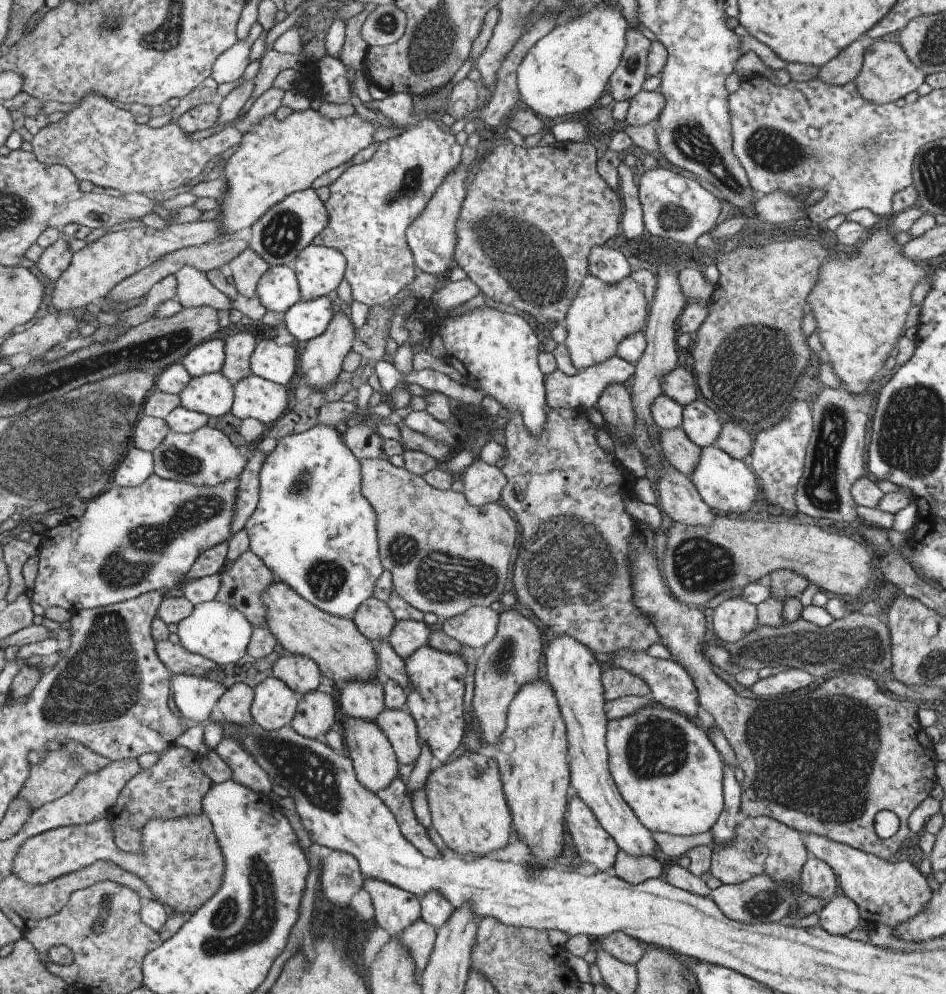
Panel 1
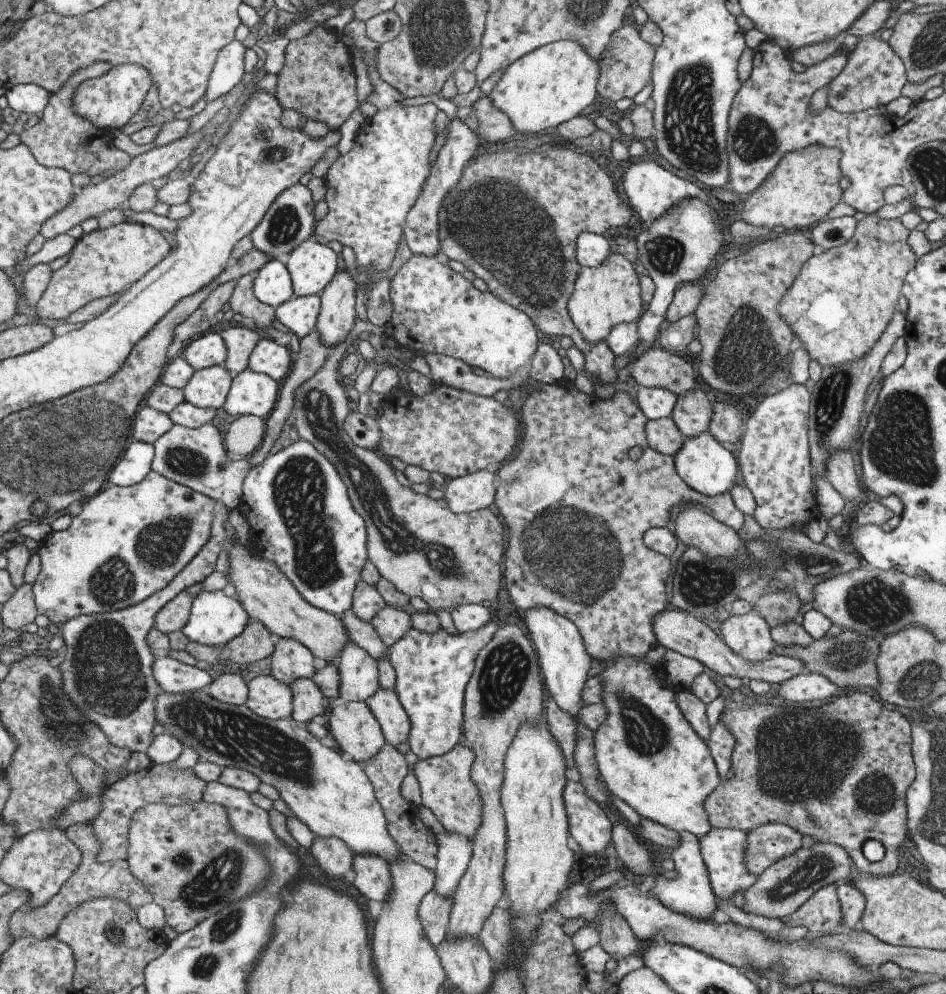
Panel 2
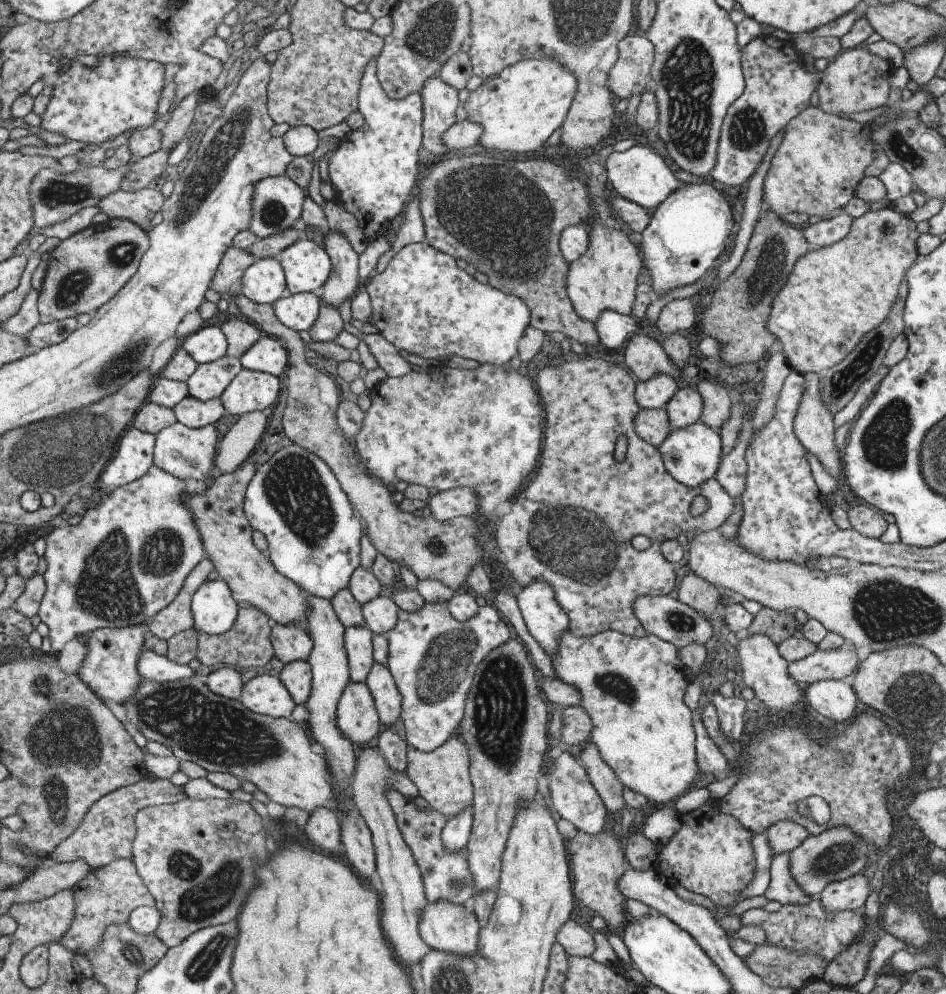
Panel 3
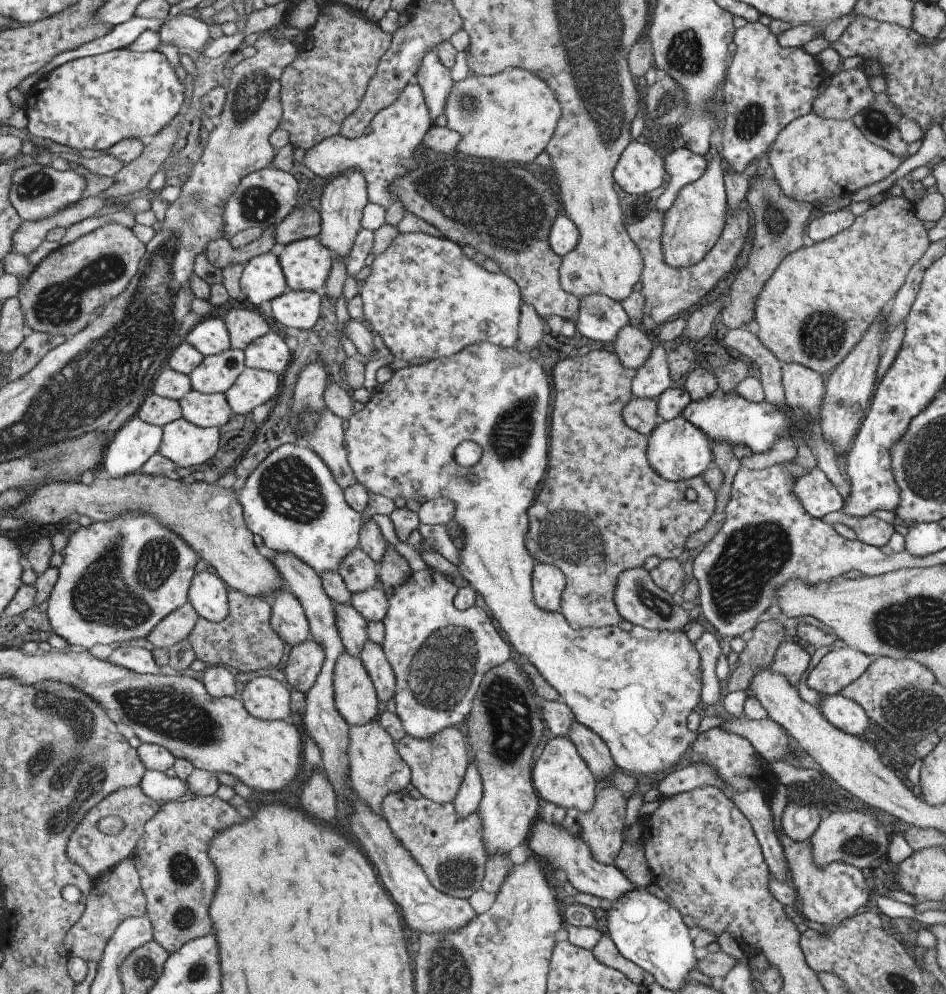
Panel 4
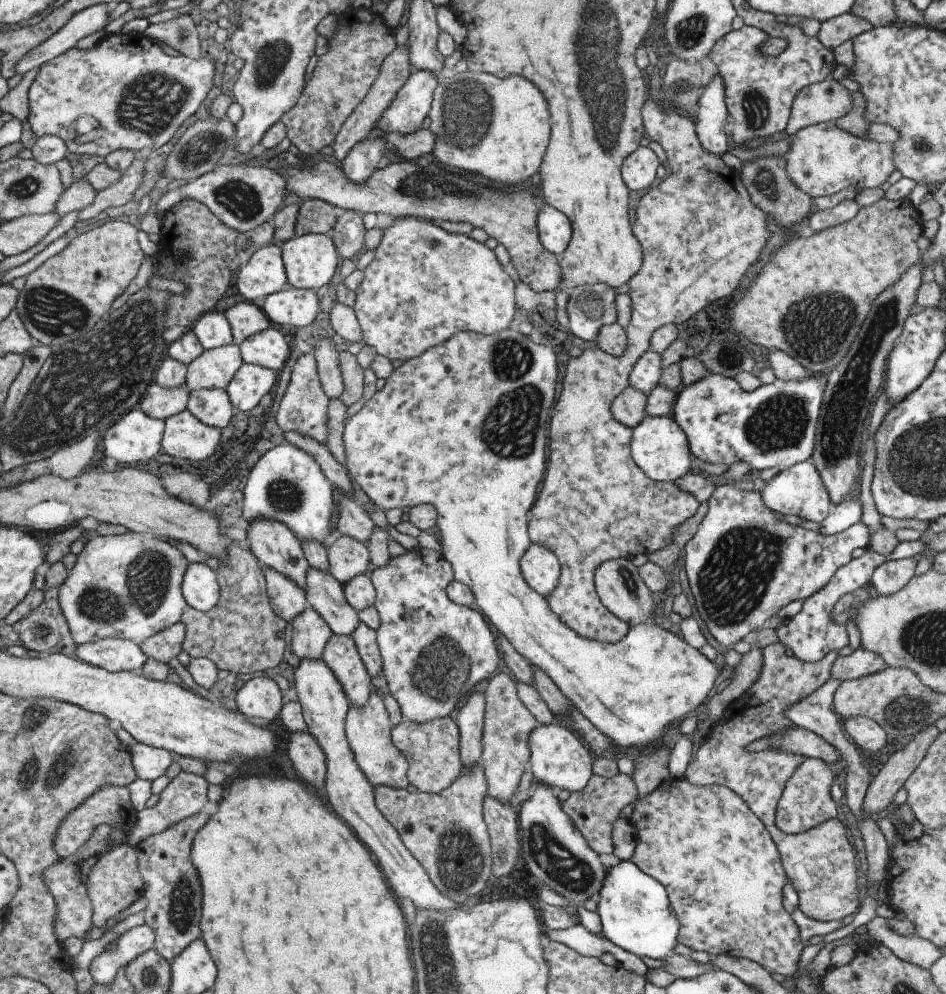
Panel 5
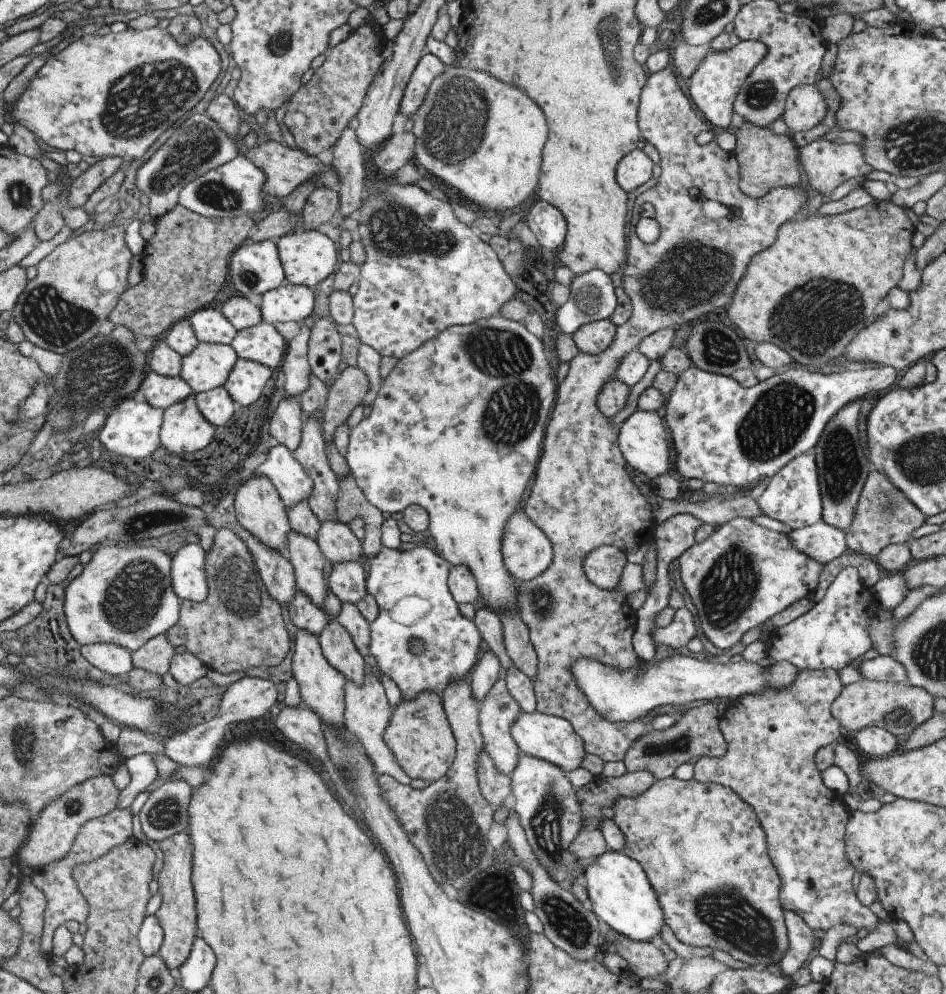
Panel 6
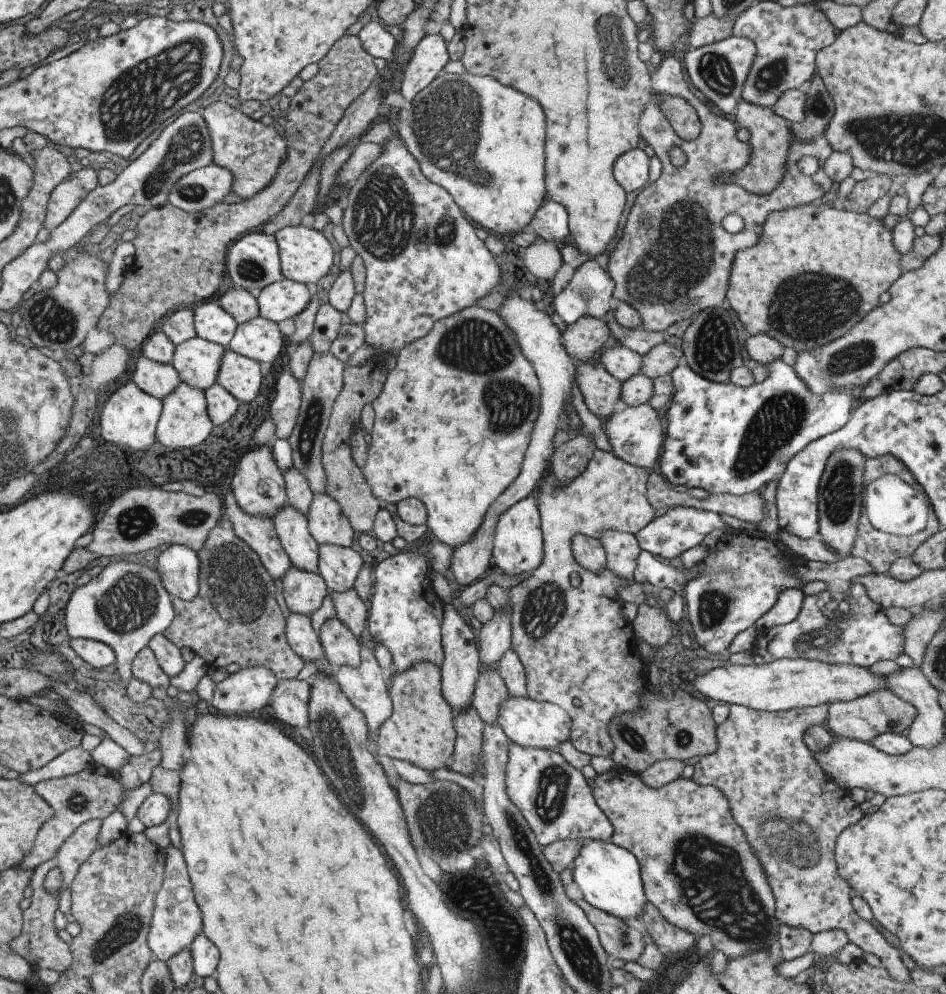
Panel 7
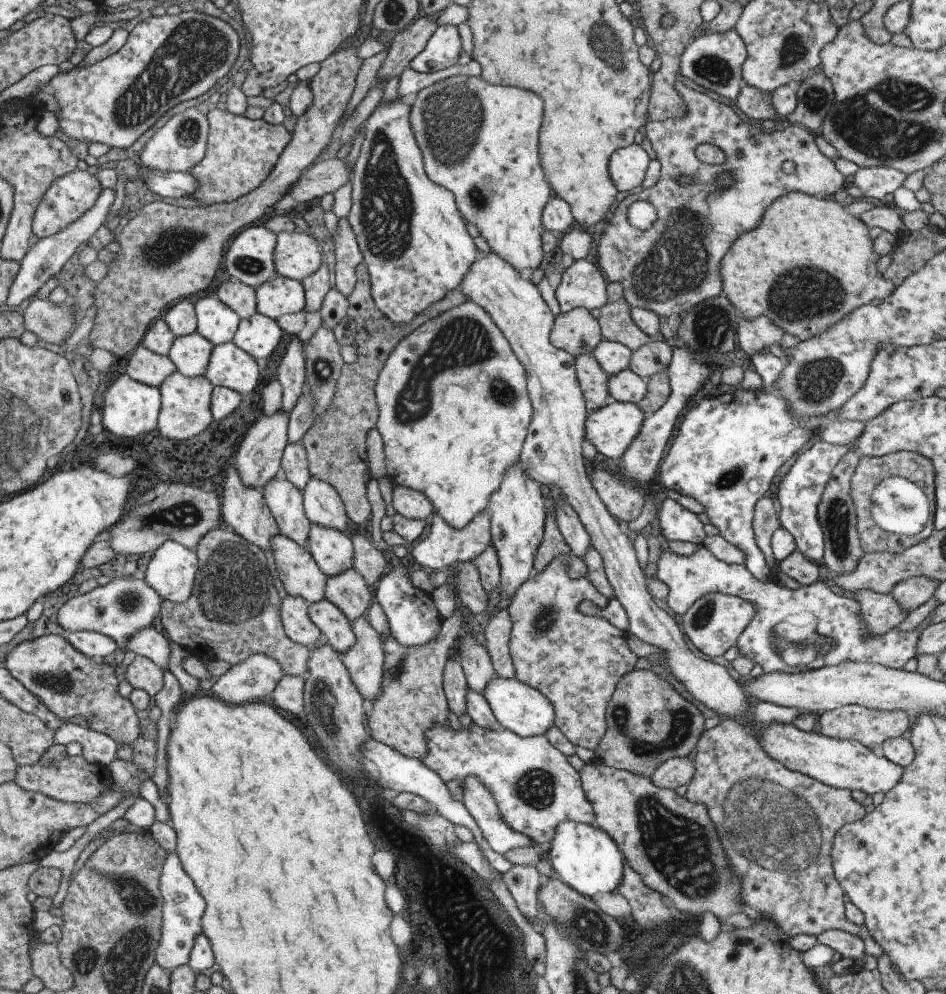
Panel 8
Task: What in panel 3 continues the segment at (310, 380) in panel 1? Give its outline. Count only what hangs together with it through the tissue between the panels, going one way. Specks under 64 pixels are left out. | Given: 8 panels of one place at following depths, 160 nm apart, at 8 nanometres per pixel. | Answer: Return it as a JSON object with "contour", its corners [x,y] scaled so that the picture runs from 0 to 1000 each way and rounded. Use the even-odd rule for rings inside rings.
{"contour":[[[346,233],[341,237],[341,249],[348,258],[350,274],[335,299],[341,306],[357,312],[359,306],[367,300],[371,301],[377,292],[378,257],[360,233]]]}

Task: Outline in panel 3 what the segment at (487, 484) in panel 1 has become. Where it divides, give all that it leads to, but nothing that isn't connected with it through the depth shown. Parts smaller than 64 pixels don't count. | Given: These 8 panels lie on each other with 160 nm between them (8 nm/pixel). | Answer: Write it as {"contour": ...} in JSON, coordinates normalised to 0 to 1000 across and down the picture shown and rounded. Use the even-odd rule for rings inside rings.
{"contour":[[[482,490],[456,496],[450,505],[450,515],[460,523],[469,525],[482,520],[504,516],[504,497],[493,490]]]}

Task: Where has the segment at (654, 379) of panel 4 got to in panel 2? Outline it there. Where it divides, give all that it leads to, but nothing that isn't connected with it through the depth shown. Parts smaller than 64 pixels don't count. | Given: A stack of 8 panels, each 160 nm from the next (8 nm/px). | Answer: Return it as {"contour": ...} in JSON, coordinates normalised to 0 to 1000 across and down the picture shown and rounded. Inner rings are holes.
{"contour":[[[675,389],[671,396],[671,404],[683,423],[695,423],[708,421],[716,400],[701,390]]]}

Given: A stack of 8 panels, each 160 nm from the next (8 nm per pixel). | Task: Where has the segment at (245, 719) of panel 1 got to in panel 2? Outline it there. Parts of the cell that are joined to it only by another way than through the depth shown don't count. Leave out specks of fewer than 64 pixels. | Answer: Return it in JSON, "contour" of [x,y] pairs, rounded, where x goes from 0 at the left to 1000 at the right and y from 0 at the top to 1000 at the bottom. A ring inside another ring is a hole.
{"contour":[[[239,673],[232,680],[228,679],[223,688],[215,690],[216,698],[236,707],[255,710],[261,704],[260,687],[251,678],[244,678]]]}

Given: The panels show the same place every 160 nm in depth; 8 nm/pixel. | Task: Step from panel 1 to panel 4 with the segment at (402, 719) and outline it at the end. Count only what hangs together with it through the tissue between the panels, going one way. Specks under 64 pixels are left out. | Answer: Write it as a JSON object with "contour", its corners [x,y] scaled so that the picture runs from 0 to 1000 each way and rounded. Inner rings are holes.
{"contour":[[[388,643],[379,658],[379,663],[392,684],[397,704],[409,708],[409,705],[418,698],[418,682],[403,650],[399,650]]]}

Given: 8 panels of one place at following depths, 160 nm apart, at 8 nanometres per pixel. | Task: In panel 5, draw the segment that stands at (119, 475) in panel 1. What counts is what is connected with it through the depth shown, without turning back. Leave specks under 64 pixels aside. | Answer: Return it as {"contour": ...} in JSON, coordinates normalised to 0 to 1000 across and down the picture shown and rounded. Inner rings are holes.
{"contour":[[[143,410],[133,414],[124,425],[113,430],[109,443],[109,457],[119,461],[127,469],[153,465],[160,459],[170,455],[170,440],[173,434],[173,423],[155,419],[149,411]]]}

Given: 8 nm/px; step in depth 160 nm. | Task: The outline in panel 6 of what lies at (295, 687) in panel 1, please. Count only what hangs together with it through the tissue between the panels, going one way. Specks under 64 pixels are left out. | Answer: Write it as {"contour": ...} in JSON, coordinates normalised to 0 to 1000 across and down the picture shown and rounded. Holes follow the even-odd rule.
{"contour":[[[254,532],[251,539],[265,556],[280,594],[295,607],[303,608],[314,594],[311,573],[299,555],[278,547],[264,535]]]}

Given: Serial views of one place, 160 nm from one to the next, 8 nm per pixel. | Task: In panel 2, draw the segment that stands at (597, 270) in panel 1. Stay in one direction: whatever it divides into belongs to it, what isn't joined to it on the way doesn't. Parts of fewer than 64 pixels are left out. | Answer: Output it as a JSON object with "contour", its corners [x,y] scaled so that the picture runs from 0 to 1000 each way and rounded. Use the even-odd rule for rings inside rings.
{"contour":[[[614,233],[608,239],[608,262],[614,269],[635,268],[645,251],[643,243],[631,235]]]}

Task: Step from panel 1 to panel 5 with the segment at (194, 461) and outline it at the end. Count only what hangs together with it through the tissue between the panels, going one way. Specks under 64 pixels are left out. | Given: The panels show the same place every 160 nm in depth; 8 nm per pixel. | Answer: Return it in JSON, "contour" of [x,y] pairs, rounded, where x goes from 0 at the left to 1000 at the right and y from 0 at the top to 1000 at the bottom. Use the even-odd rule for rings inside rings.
{"contour":[[[197,410],[173,423],[170,455],[196,463],[215,463],[232,445],[232,432],[210,425]]]}

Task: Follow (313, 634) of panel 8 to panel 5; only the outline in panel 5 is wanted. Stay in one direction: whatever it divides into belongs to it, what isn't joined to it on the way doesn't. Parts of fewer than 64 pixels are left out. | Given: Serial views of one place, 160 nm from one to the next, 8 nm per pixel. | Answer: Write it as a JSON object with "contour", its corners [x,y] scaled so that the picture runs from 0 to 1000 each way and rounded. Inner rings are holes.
{"contour":[[[319,662],[310,677],[310,690],[314,706],[319,714],[323,734],[335,745],[342,759],[345,780],[342,783],[344,801],[352,817],[369,829],[369,833],[379,841],[379,845],[390,853],[403,871],[407,883],[411,885],[415,897],[422,903],[432,903],[438,913],[473,915],[483,912],[456,889],[447,872],[426,851],[421,837],[399,815],[393,800],[393,791],[382,777],[374,764],[364,737],[364,722],[370,708],[349,672],[340,663]]]}

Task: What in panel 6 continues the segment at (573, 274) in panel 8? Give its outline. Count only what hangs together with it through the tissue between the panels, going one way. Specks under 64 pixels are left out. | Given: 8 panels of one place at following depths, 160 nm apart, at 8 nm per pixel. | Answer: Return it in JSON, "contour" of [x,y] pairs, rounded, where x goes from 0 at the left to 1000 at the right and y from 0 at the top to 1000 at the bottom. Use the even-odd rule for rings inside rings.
{"contour":[[[625,271],[603,282],[601,301],[586,315],[586,322],[597,336],[623,323],[642,321],[649,313],[651,298],[644,277]]]}

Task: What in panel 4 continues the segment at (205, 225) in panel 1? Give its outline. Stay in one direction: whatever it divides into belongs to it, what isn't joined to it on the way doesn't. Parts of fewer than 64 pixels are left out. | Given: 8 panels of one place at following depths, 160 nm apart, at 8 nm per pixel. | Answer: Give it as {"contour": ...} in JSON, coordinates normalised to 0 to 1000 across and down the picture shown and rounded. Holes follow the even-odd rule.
{"contour":[[[126,225],[107,227],[70,247],[64,246],[38,264],[29,281],[22,283],[17,300],[22,306],[25,326],[36,334],[70,340],[84,334],[94,315],[132,292],[136,282],[146,274],[147,262],[153,252],[154,245]]]}

